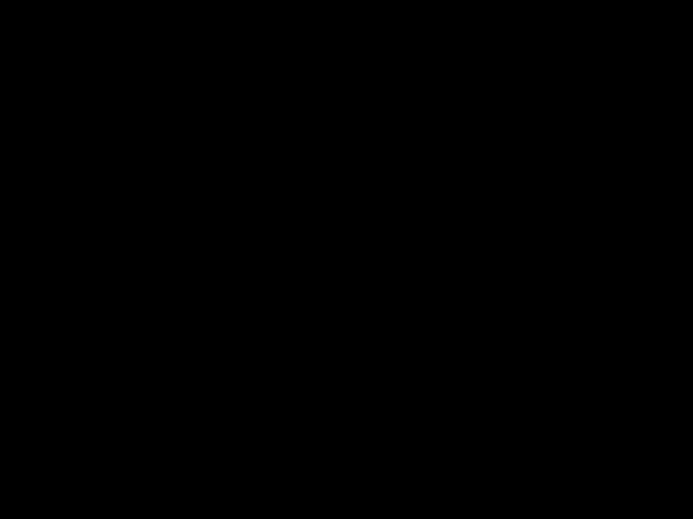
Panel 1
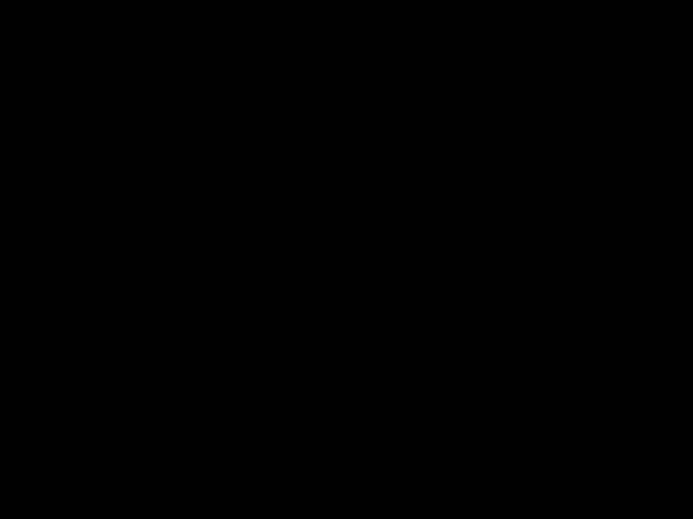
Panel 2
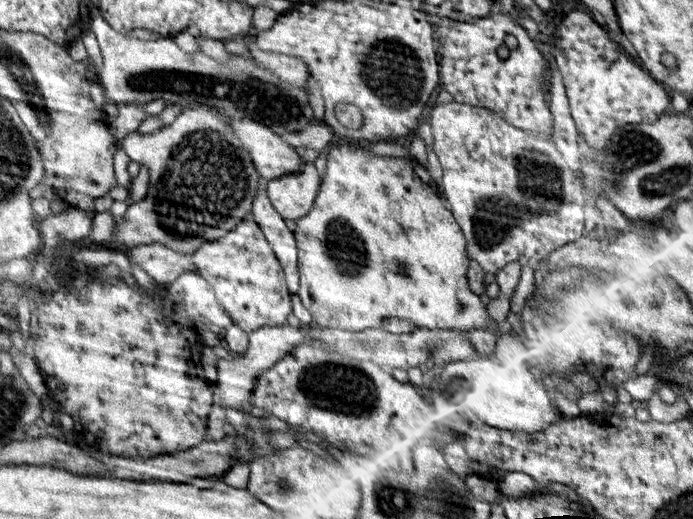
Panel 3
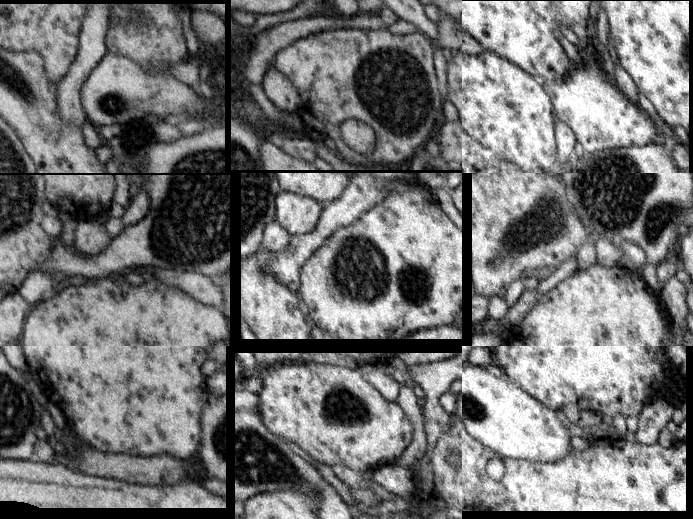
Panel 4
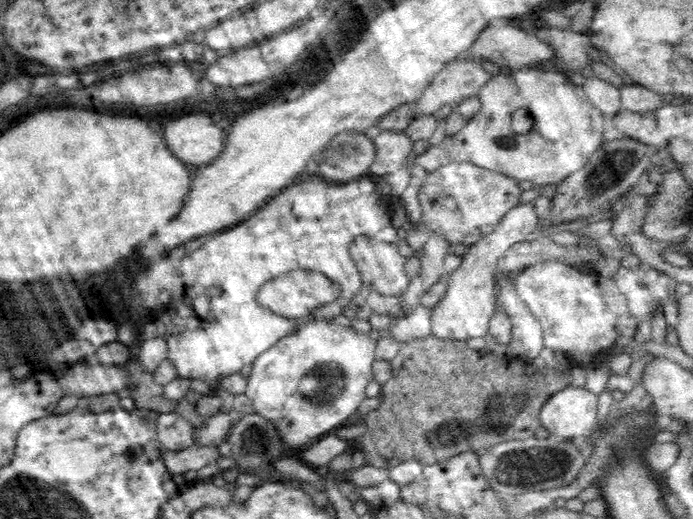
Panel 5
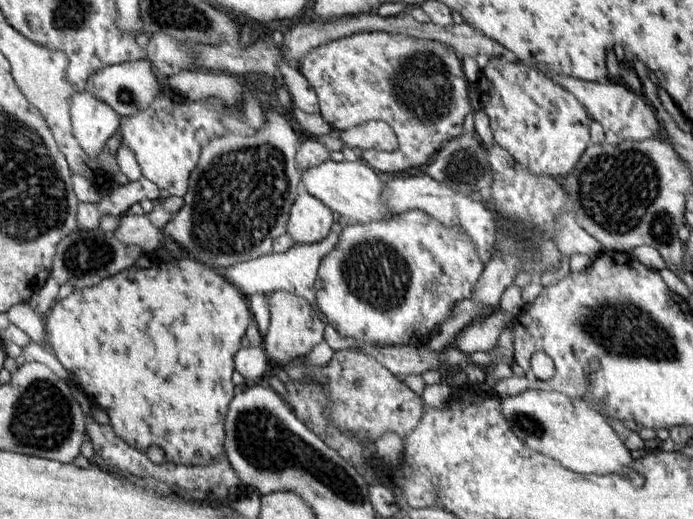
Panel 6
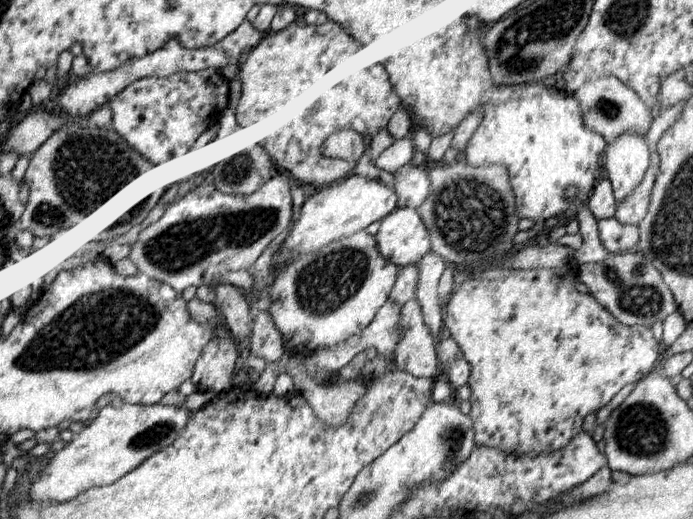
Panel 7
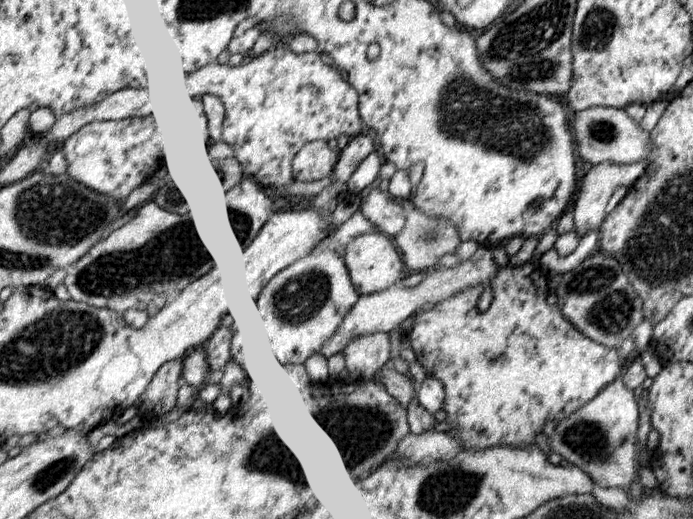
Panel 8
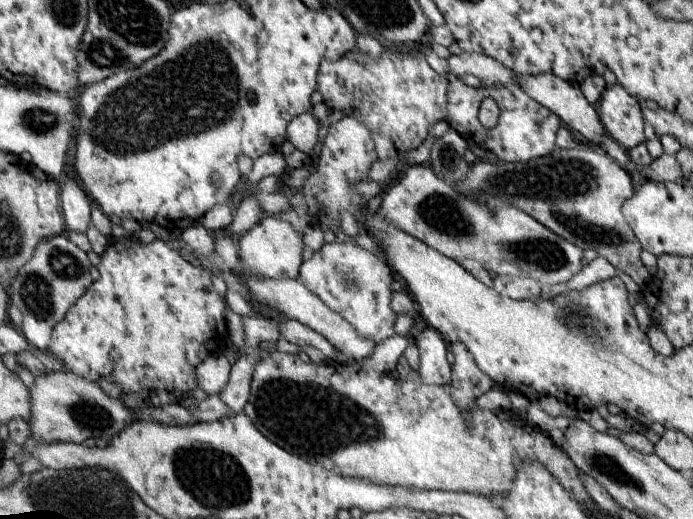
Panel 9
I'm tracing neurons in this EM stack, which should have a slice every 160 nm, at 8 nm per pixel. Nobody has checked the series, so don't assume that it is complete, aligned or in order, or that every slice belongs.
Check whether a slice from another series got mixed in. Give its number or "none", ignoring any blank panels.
5

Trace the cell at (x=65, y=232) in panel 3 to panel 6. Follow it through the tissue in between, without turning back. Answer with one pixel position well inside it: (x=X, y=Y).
(x=138, y=230)

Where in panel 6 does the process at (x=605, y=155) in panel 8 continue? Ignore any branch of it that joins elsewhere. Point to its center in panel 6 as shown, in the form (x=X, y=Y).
(x=130, y=87)

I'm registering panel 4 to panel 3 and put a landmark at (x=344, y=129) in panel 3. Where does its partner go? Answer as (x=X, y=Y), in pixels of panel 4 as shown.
(x=346, y=148)

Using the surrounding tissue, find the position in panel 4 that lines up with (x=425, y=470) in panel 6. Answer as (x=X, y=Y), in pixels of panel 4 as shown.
(x=402, y=479)

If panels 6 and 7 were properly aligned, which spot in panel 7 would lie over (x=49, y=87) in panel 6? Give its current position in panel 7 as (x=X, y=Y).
(x=661, y=108)

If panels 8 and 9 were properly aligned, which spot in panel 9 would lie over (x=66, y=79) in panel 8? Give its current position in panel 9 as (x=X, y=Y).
(x=575, y=59)

